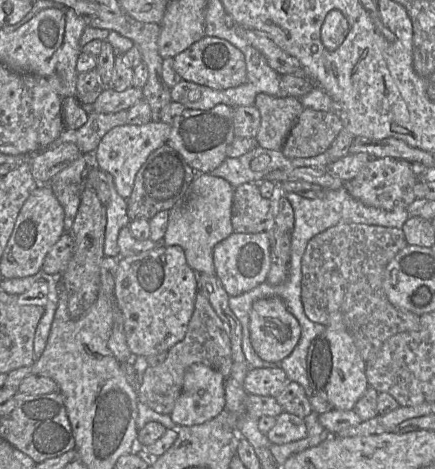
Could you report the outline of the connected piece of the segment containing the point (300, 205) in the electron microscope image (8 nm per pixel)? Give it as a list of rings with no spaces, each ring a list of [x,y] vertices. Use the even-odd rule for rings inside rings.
[[[344,187],[337,190],[325,190],[324,195],[318,199],[308,199],[296,192],[286,193],[286,197],[290,201],[295,215],[295,224],[291,237],[290,266],[287,279],[279,285],[271,285],[265,281],[250,291],[238,296],[229,297],[228,303],[231,311],[241,325],[242,352],[250,368],[280,366],[285,371],[288,380],[300,384],[304,388],[306,396],[310,398],[313,392],[307,378],[306,359],[308,348],[312,340],[320,335],[326,329],[326,326],[320,323],[312,322],[307,317],[301,300],[302,257],[309,240],[326,229],[343,223],[402,228],[405,221],[410,216],[410,211],[407,208],[396,211],[386,211],[380,208],[365,205],[361,201],[352,197]],[[273,296],[278,296],[284,301],[287,309],[298,320],[301,327],[301,337],[298,344],[295,346],[290,355],[284,358],[279,364],[262,360],[253,349],[249,334],[249,314],[253,303],[258,299]]]

